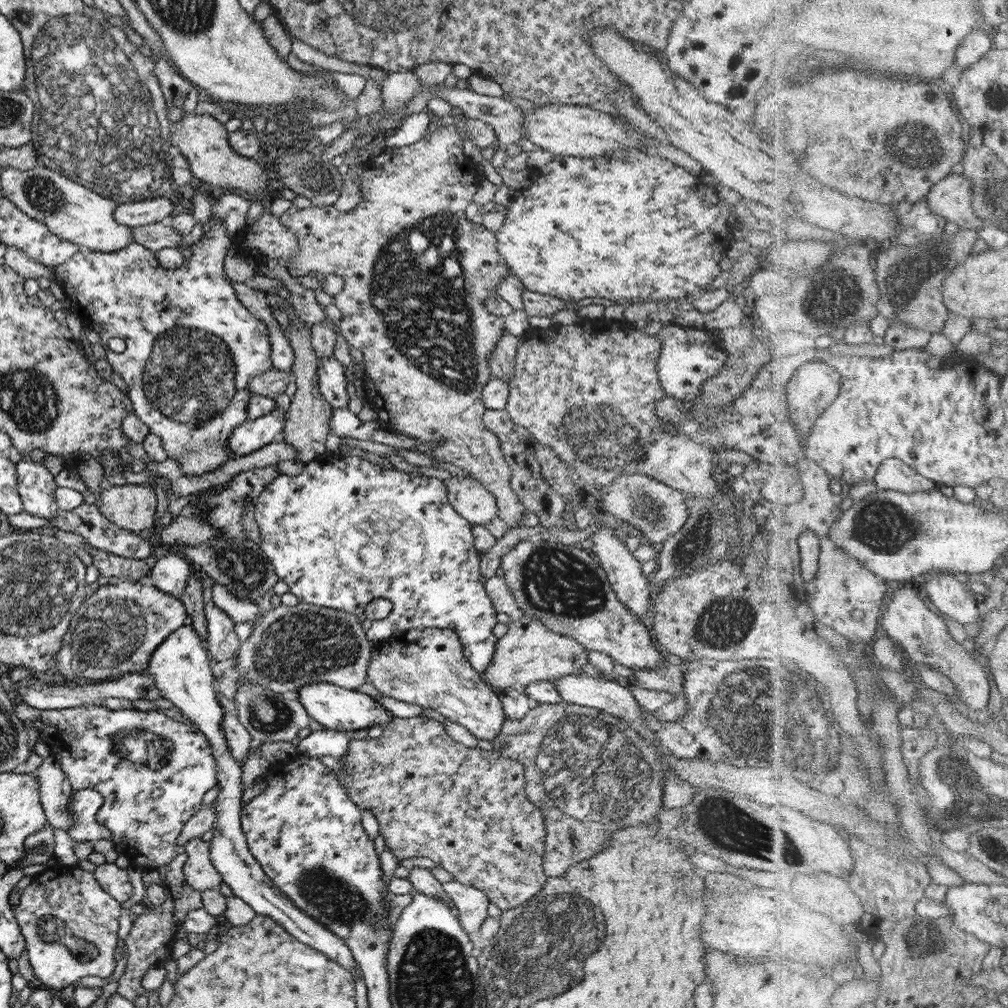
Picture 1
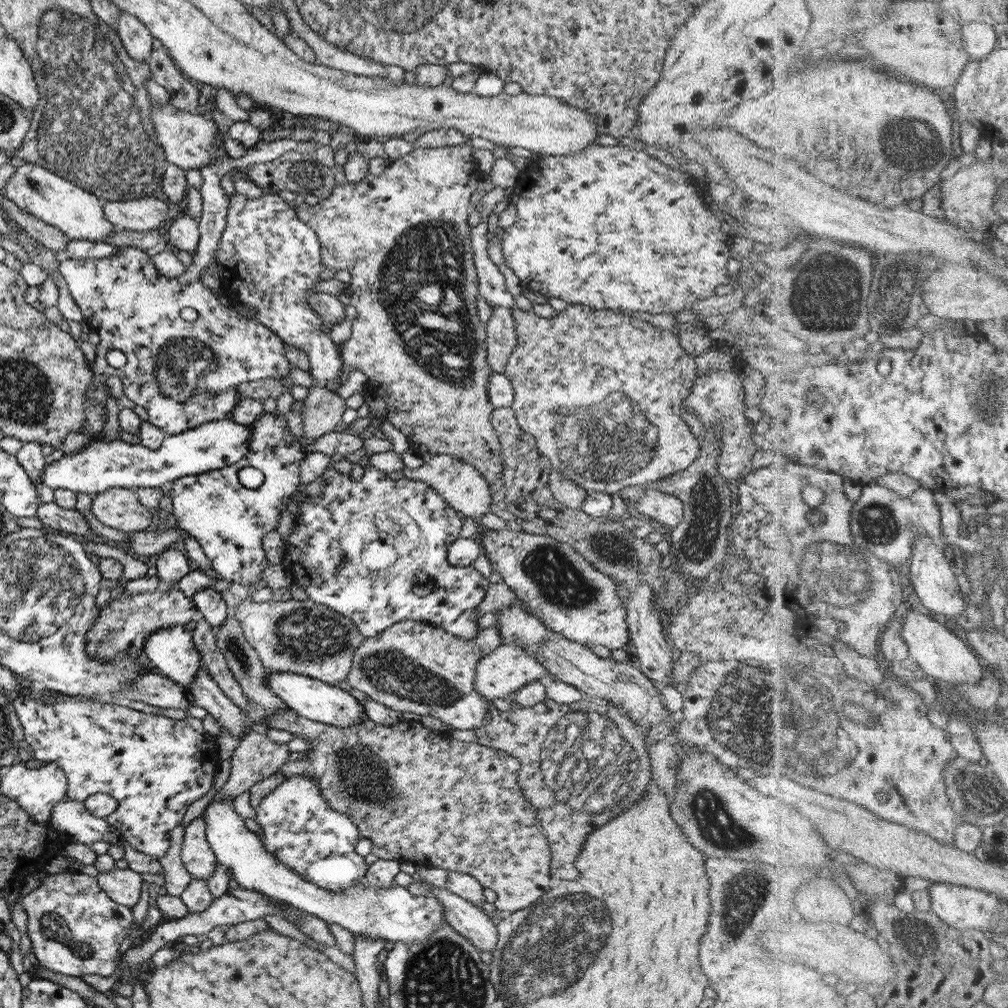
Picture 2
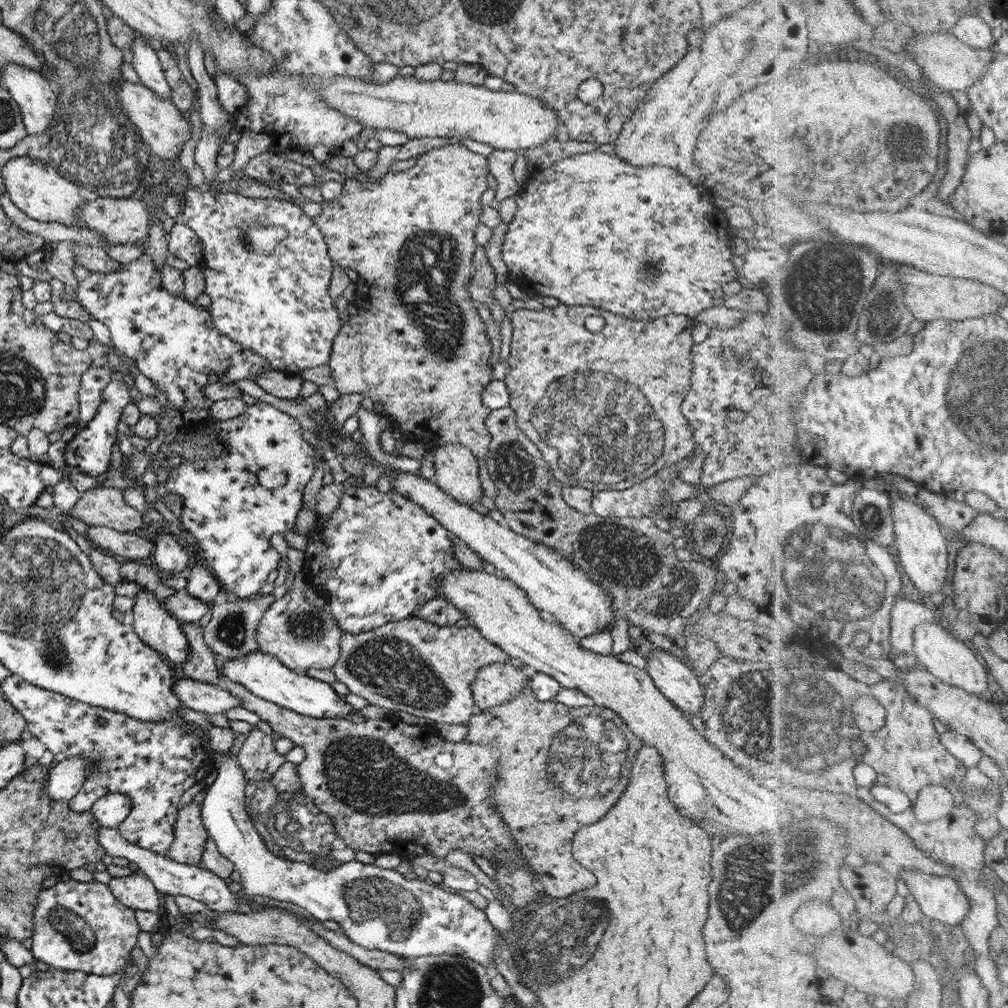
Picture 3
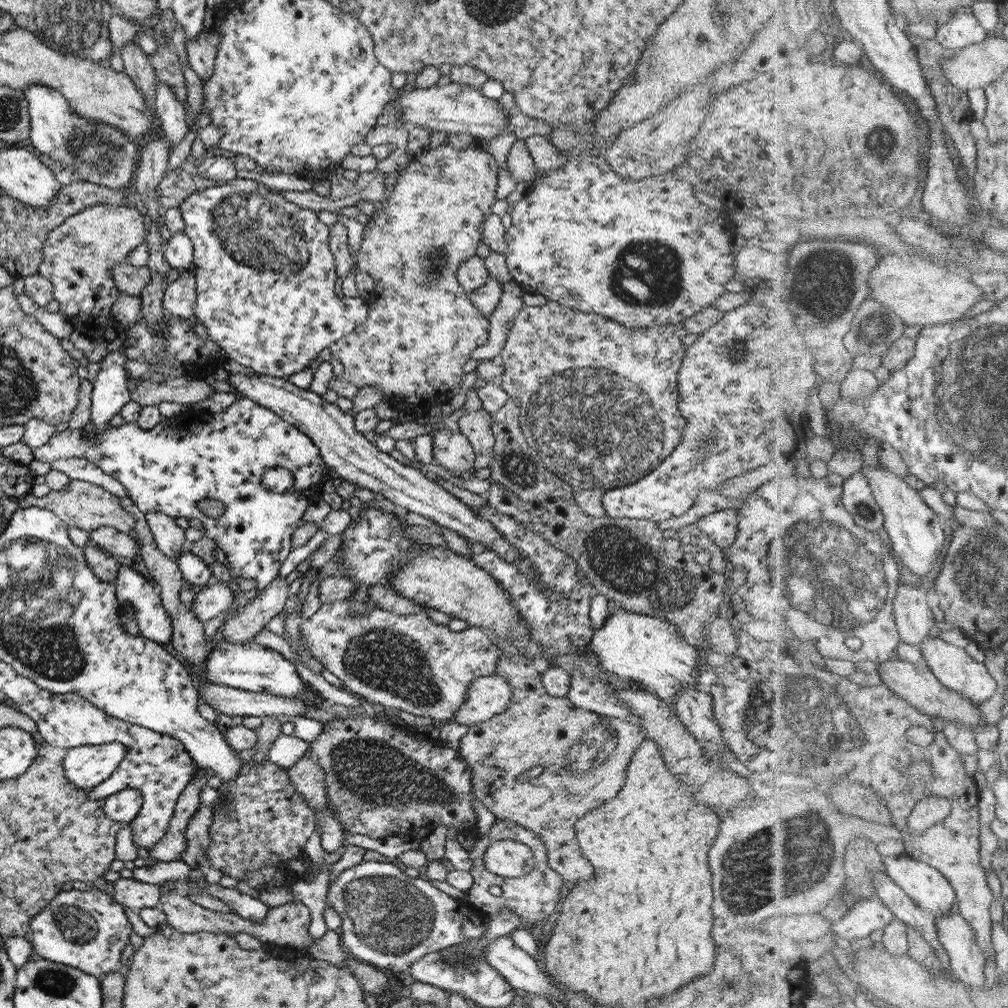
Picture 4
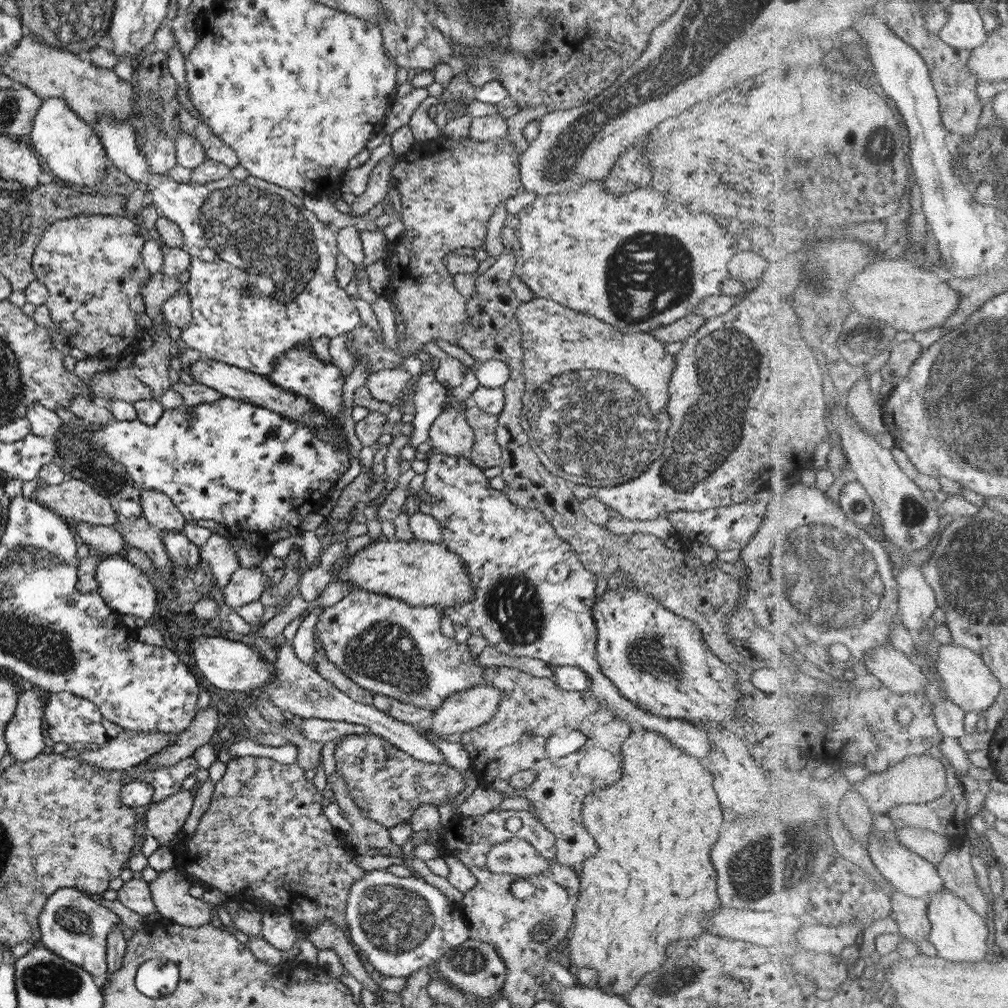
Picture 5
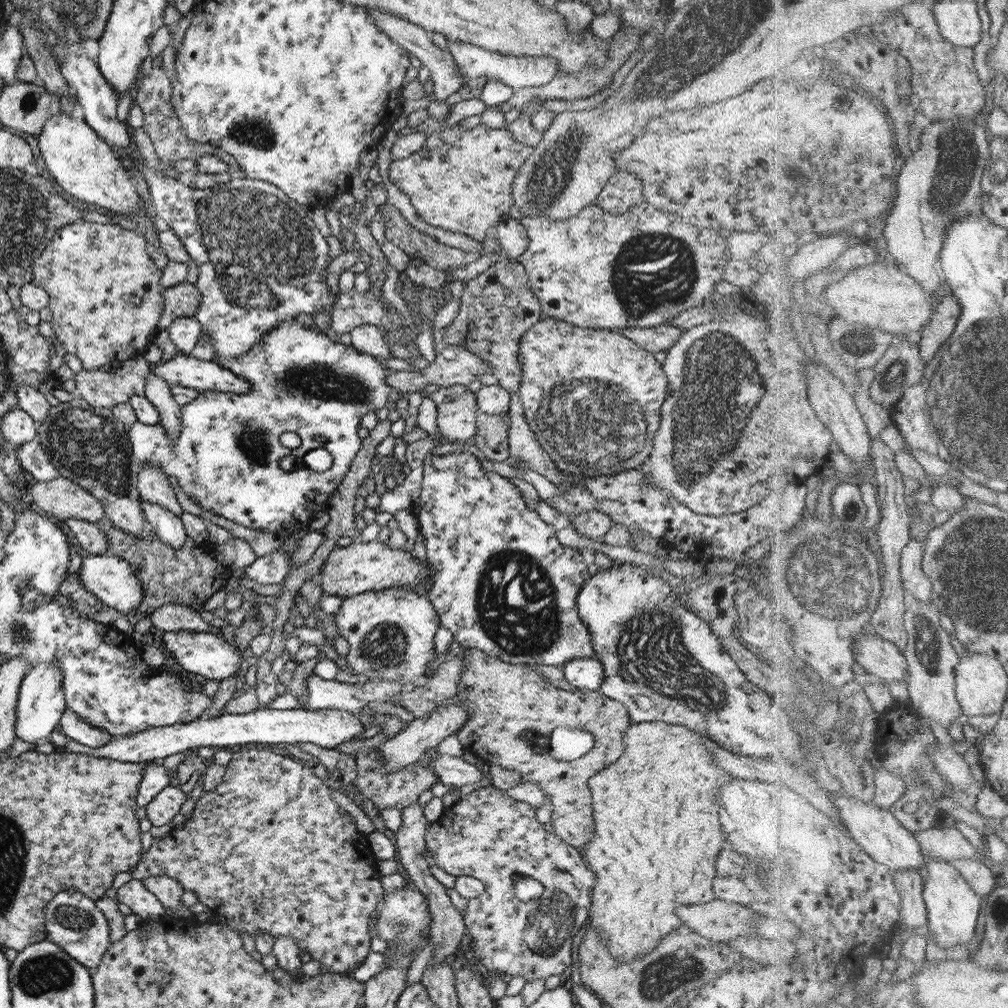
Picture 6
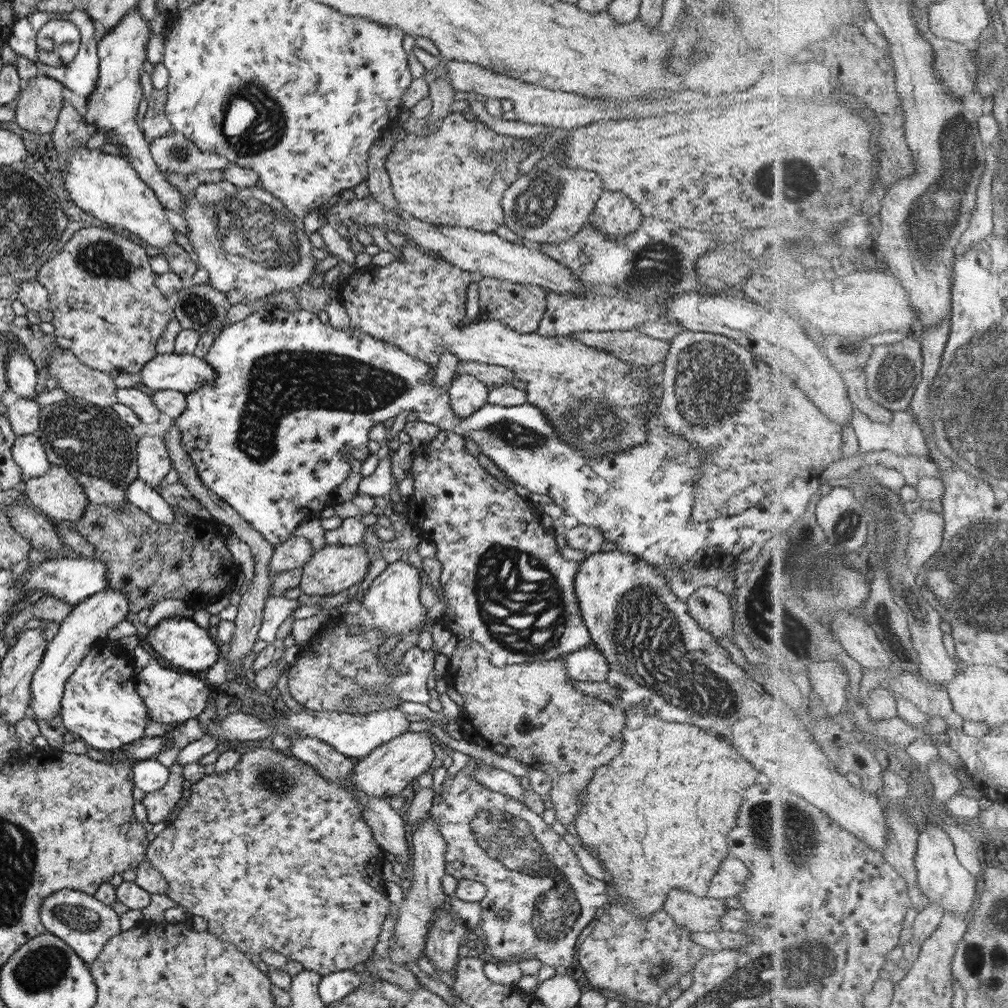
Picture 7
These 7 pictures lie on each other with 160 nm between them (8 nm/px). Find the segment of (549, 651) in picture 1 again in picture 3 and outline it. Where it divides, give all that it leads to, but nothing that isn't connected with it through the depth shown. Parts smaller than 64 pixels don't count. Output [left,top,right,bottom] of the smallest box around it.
[470,662,528,711]

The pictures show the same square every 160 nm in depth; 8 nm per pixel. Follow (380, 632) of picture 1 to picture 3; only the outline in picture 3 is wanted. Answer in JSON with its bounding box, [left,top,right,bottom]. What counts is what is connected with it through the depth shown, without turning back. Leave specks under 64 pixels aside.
[301,483,463,634]

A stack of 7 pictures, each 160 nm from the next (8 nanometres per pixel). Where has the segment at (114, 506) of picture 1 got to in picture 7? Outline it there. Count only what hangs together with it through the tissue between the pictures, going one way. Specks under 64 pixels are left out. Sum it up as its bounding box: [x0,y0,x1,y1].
[22,464,89,523]

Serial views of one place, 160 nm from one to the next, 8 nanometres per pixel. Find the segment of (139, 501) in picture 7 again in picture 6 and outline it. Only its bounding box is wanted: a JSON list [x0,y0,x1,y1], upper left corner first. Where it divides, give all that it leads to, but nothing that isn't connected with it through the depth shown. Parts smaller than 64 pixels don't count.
[140,499,186,550]

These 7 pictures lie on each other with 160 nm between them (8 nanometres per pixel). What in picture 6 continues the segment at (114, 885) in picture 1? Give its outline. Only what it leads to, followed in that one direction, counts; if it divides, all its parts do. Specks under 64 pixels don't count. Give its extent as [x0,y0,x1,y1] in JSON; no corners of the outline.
[116,879,164,920]

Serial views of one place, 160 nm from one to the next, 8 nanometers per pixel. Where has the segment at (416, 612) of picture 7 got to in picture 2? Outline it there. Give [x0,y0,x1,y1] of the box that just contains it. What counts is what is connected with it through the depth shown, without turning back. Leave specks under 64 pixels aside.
[345,620,500,730]

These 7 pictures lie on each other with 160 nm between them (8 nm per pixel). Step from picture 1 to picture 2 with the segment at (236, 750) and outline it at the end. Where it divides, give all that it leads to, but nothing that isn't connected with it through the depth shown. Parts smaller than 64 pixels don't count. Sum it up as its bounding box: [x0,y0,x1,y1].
[187,666,249,741]

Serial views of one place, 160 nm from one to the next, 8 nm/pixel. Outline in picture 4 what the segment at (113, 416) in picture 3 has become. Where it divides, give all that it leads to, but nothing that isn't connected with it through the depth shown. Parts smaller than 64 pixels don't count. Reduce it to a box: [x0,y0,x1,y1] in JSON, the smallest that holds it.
[89,347,130,437]

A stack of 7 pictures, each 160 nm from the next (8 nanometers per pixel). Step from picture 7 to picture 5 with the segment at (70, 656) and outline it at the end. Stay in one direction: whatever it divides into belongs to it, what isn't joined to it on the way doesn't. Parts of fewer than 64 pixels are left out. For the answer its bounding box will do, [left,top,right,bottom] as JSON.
[4,683,46,763]

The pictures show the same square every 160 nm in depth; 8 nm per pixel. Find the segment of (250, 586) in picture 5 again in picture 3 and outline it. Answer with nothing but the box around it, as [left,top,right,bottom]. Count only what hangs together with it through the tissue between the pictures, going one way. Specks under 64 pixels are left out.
[159,589,211,623]

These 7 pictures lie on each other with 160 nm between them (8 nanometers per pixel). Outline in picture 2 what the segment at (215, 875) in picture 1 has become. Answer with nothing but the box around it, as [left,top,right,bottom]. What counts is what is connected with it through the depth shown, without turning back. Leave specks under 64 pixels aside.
[180,816,215,880]

